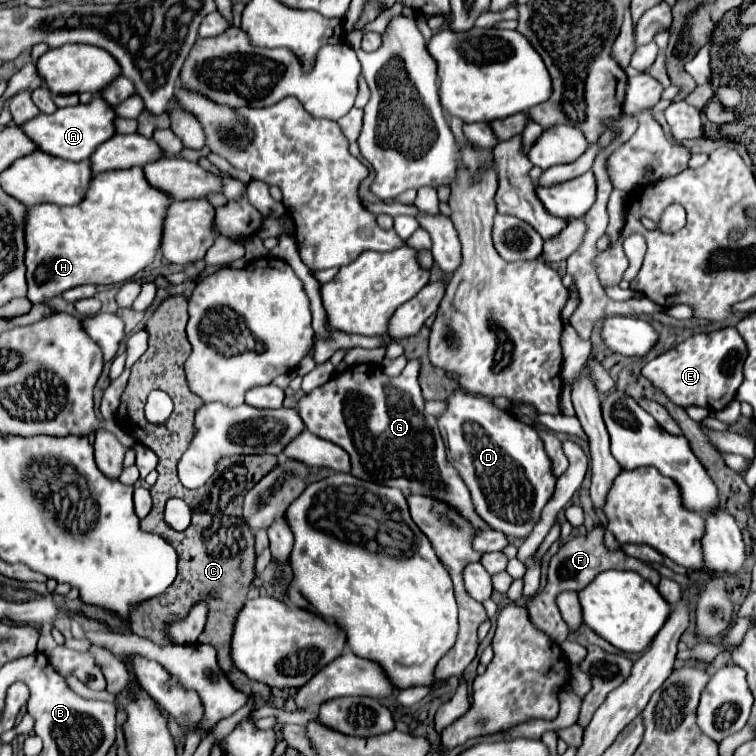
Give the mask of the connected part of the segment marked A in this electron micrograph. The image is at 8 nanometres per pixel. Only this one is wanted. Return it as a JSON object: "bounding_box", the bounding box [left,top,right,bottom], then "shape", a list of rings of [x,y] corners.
{"bounding_box":[19,96,115,162],"shape":[[[95,96],[89,104],[59,108],[53,114],[37,114],[35,118],[23,122],[19,128],[45,154],[79,162],[79,160],[87,160],[91,156],[91,150],[95,150],[95,146],[103,144],[115,134],[113,118],[115,118],[113,106],[109,106],[103,98]]]}

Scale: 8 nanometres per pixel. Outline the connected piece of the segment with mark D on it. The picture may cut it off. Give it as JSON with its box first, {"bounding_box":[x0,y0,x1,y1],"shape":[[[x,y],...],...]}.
{"bounding_box":[439,390,555,538],"shape":[[[457,390],[447,398],[449,410],[439,418],[439,428],[445,434],[449,460],[465,480],[475,512],[495,530],[503,530],[511,538],[525,538],[539,520],[547,498],[555,490],[551,460],[543,448],[539,434],[499,410],[489,398]]]}

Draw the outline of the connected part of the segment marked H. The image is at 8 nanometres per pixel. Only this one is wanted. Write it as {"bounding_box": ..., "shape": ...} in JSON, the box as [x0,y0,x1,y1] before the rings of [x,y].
{"bounding_box":[25,166,171,304],"shape":[[[139,166],[127,170],[107,170],[95,174],[89,182],[89,190],[81,204],[77,206],[57,206],[57,204],[39,204],[27,208],[25,214],[25,266],[27,266],[27,298],[33,304],[47,302],[55,296],[61,296],[65,290],[71,290],[81,284],[121,284],[131,280],[139,270],[147,268],[155,254],[159,252],[159,236],[163,226],[163,212],[171,204],[169,196],[157,192],[143,176]]]}

